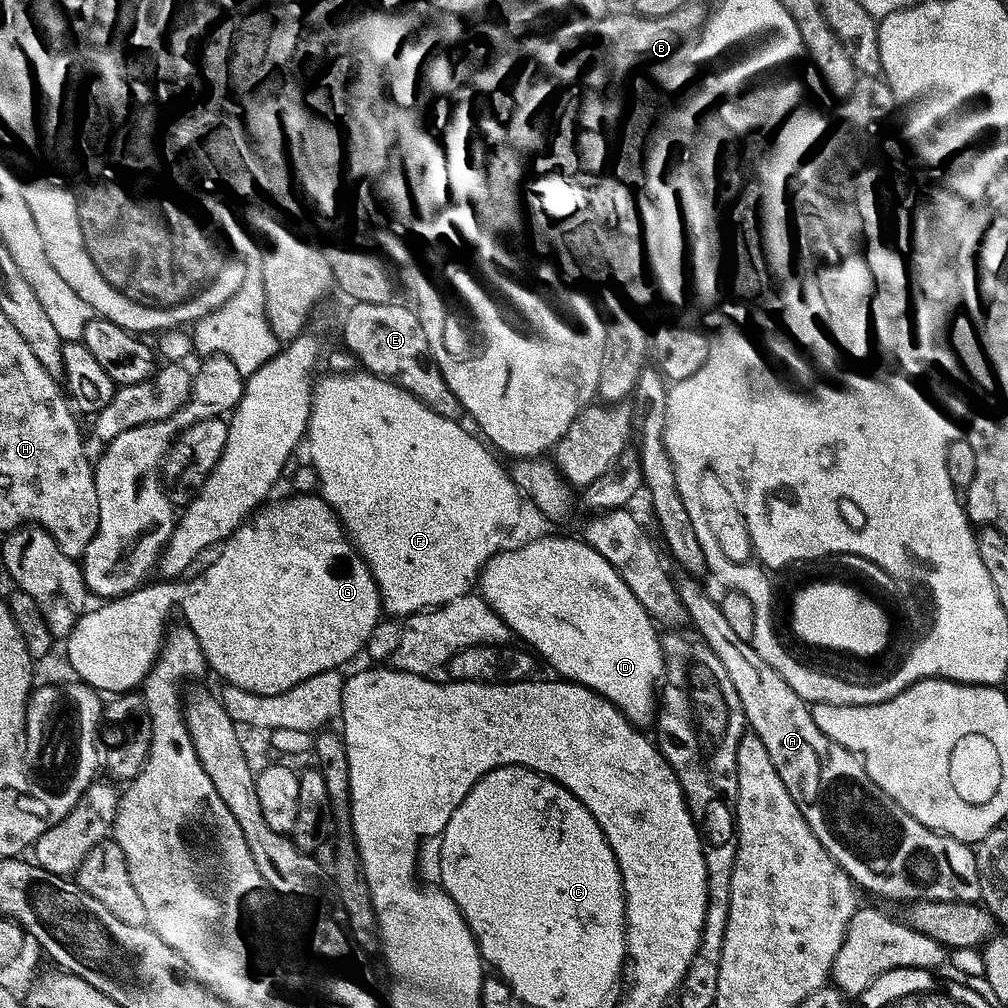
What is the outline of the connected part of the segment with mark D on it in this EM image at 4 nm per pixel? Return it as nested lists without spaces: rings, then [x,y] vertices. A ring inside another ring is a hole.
[[[544,536],[541,540],[530,541],[517,552],[505,550],[493,558],[484,567],[479,587],[488,605],[508,623],[519,639],[521,636],[525,640],[523,643],[543,663],[545,660],[557,672],[557,677],[598,693],[641,730],[657,719],[658,685],[664,678],[662,632],[656,629],[659,627],[651,612],[646,611],[634,596],[634,590],[622,582],[618,570],[614,570],[598,550],[580,538]]]

